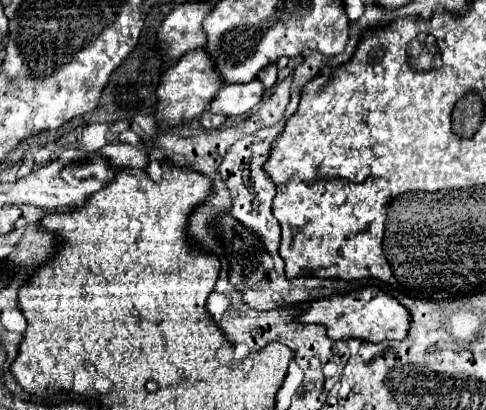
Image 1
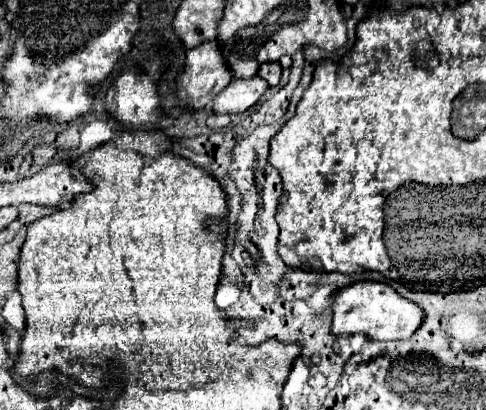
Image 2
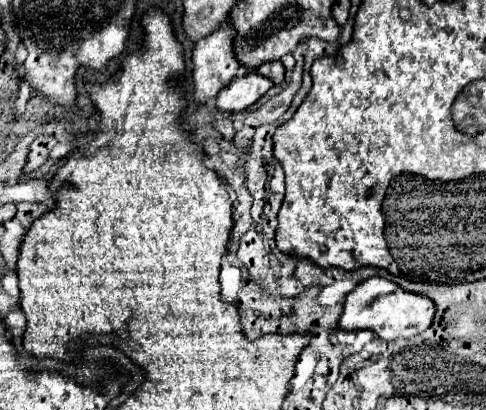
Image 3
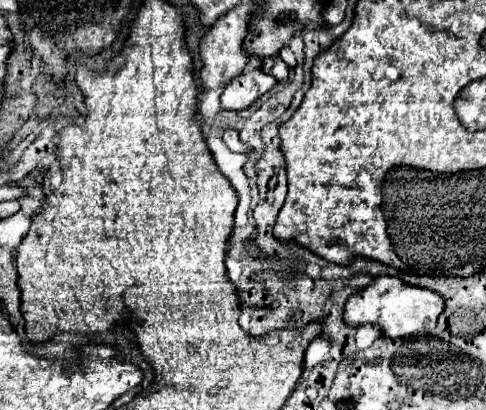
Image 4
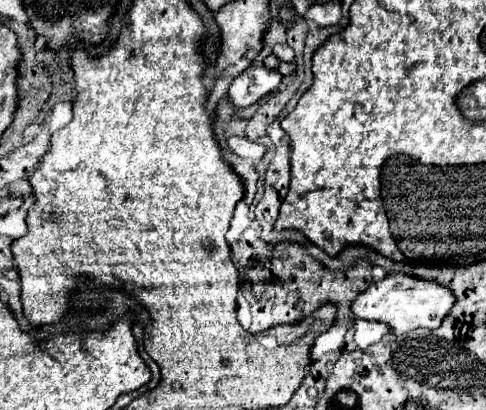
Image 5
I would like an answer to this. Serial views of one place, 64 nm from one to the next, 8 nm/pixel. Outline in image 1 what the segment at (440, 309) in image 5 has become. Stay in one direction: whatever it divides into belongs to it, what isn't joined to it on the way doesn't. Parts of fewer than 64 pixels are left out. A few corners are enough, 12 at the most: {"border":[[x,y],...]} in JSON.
{"border":[[386,290],[312,300],[298,322],[330,340],[404,340],[408,310]]}

